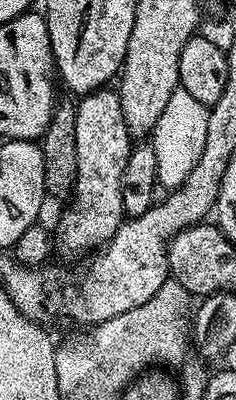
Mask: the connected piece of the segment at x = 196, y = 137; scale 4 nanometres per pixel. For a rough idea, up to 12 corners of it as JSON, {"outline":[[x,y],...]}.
{"outline":[[180,86],[151,143],[157,182],[178,188],[207,140],[209,108]]}

